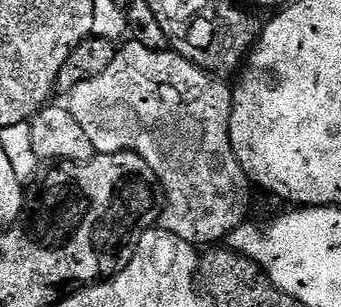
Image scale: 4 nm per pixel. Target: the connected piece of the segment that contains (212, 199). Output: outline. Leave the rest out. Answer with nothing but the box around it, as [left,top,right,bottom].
[66,40,253,248]

